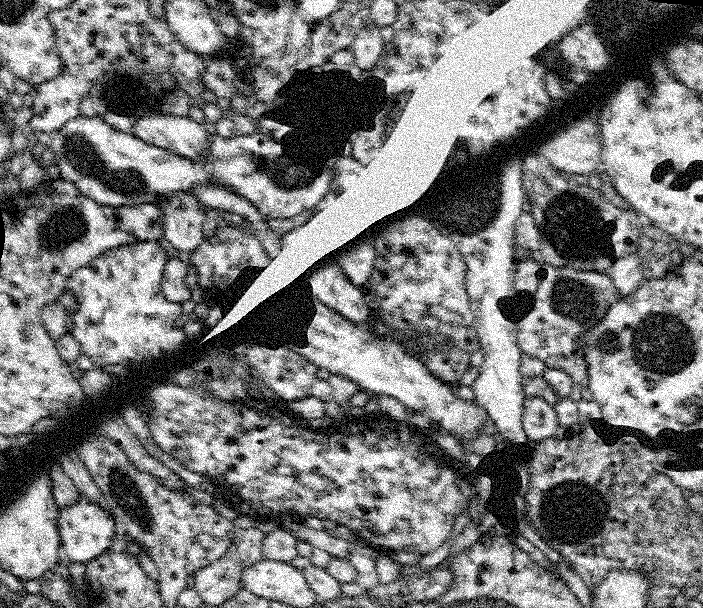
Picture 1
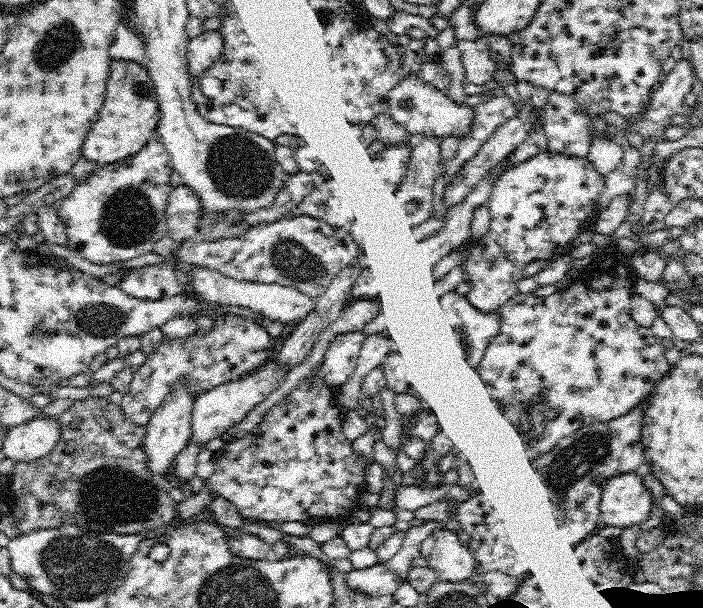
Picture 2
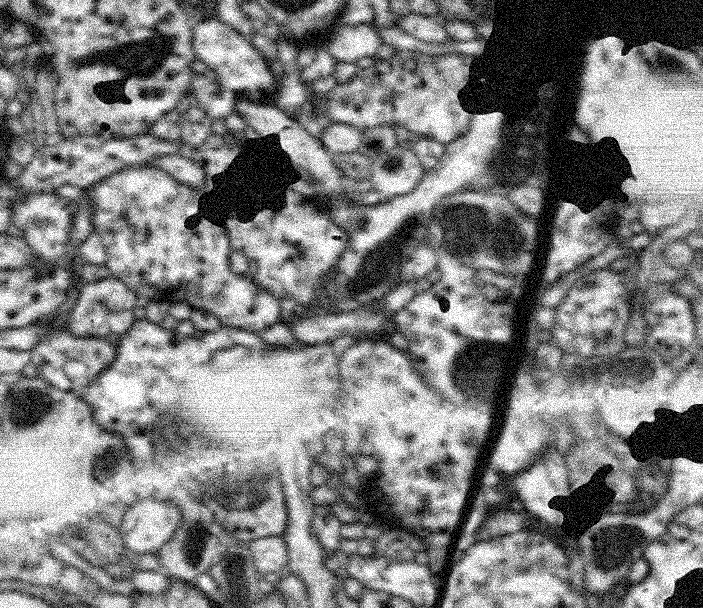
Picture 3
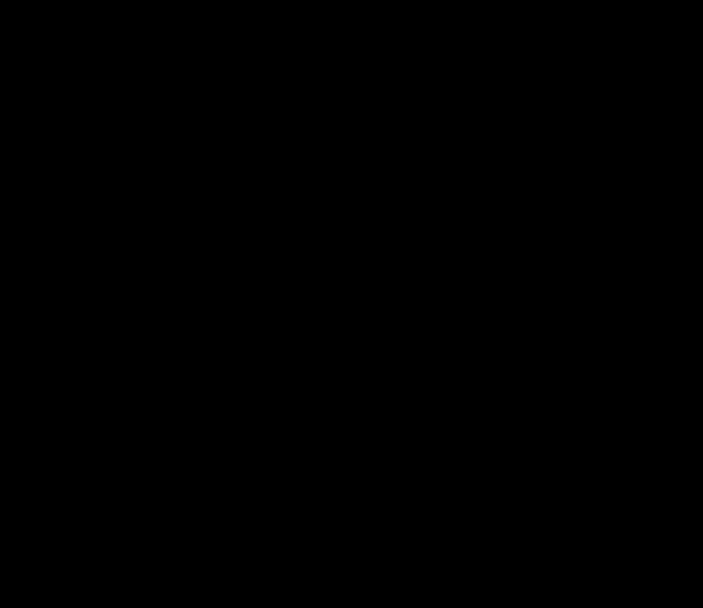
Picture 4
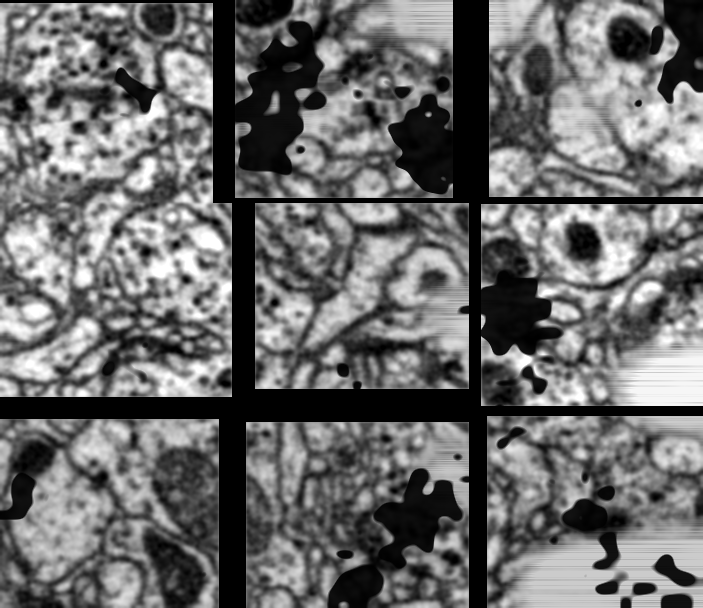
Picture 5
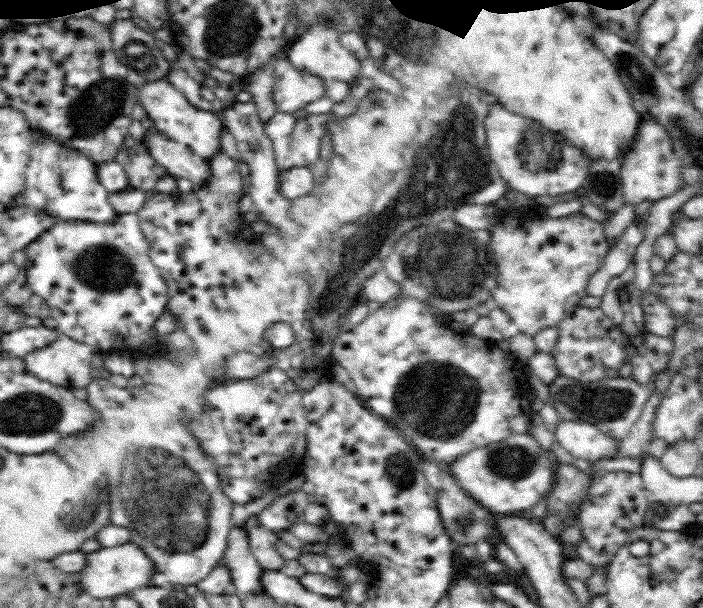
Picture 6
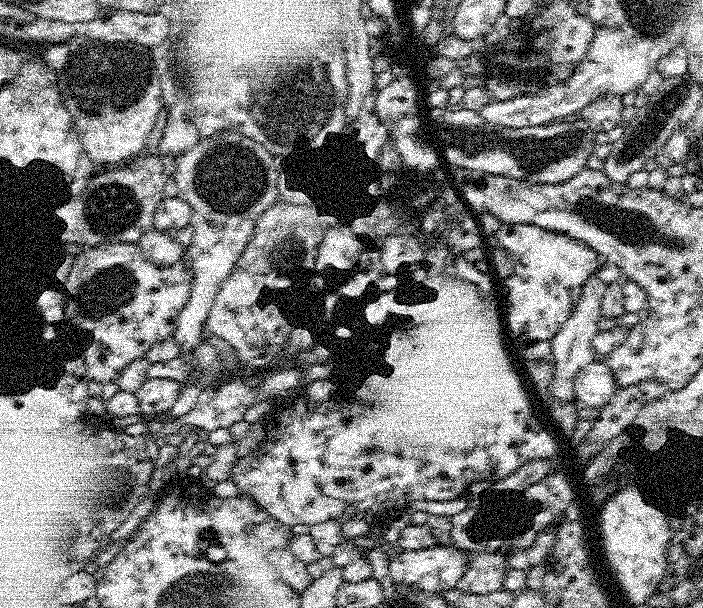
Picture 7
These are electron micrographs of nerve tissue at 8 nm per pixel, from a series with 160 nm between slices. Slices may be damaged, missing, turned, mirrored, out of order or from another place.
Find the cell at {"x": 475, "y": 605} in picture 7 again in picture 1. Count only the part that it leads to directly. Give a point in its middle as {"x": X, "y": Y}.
{"x": 246, "y": 607}

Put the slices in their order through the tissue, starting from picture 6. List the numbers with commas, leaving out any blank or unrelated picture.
6, 3, 5, 2, 1, 7

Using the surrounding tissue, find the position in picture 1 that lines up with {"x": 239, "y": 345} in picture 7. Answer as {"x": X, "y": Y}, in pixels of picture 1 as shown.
{"x": 448, "y": 367}

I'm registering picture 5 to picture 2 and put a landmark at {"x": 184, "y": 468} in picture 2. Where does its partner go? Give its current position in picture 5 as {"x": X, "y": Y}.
{"x": 541, "y": 505}

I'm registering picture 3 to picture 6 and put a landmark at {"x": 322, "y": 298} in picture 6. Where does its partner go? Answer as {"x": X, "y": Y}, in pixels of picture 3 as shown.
{"x": 368, "y": 261}

